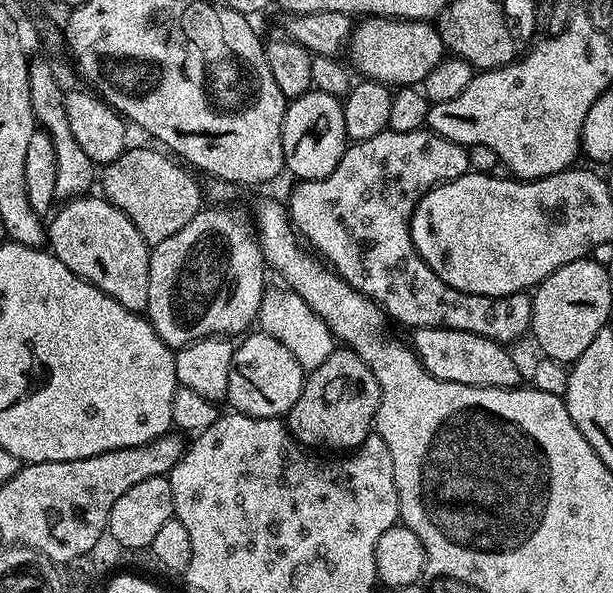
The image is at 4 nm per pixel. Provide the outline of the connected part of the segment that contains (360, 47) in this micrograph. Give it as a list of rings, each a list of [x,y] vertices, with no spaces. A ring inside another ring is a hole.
[[[365,16],[363,18],[364,21],[355,26],[352,30],[352,39],[348,43],[348,47],[346,50],[347,56],[352,56],[352,61],[357,65],[358,68],[361,69],[363,76],[370,81],[381,81],[383,85],[387,85],[389,87],[416,87],[419,86],[423,81],[428,78],[430,75],[430,71],[434,71],[434,67],[438,67],[438,63],[444,60],[446,56],[446,50],[444,48],[444,44],[442,43],[442,39],[440,38],[440,32],[436,30],[428,21],[402,21],[395,17],[370,17]]]

